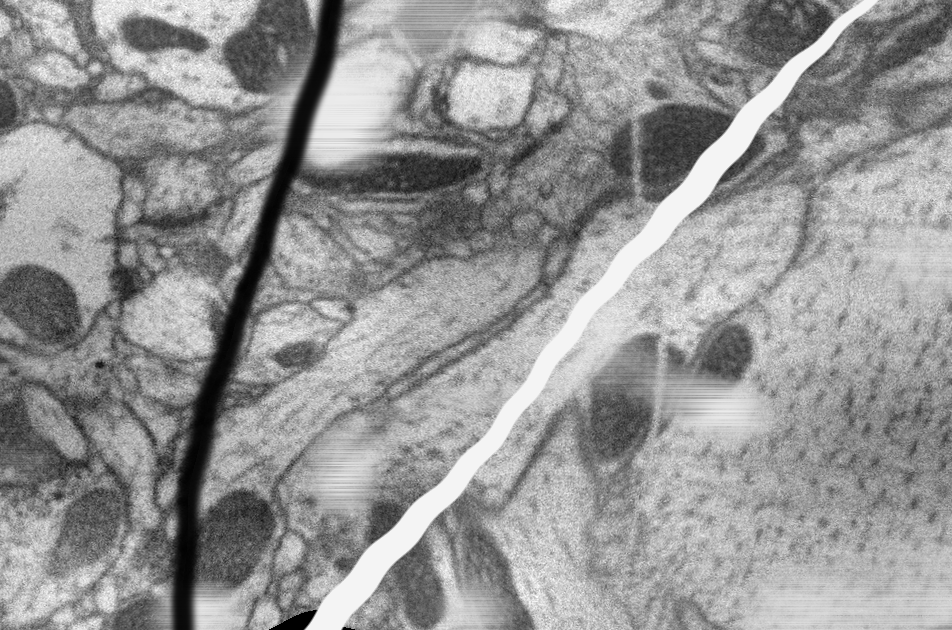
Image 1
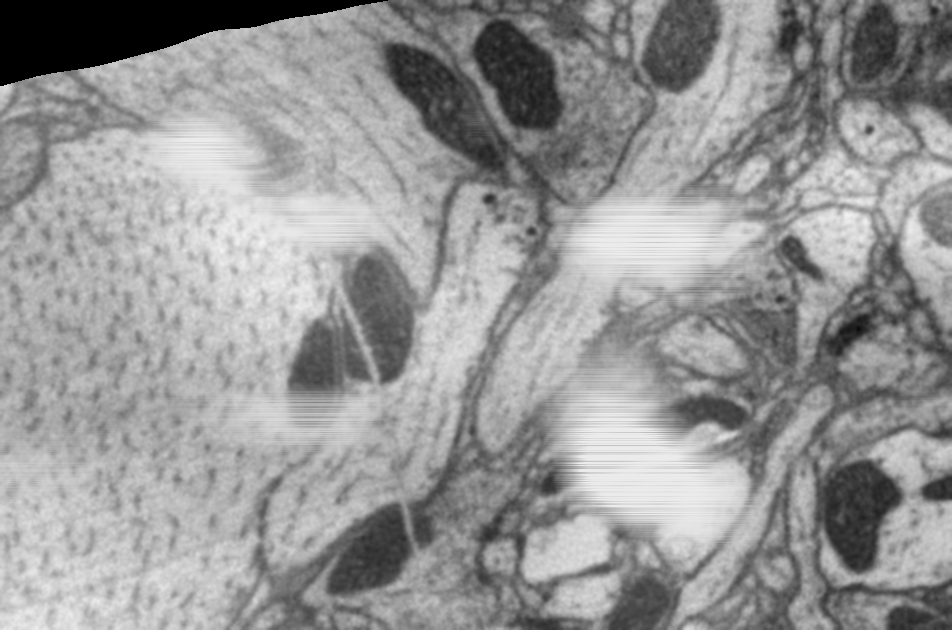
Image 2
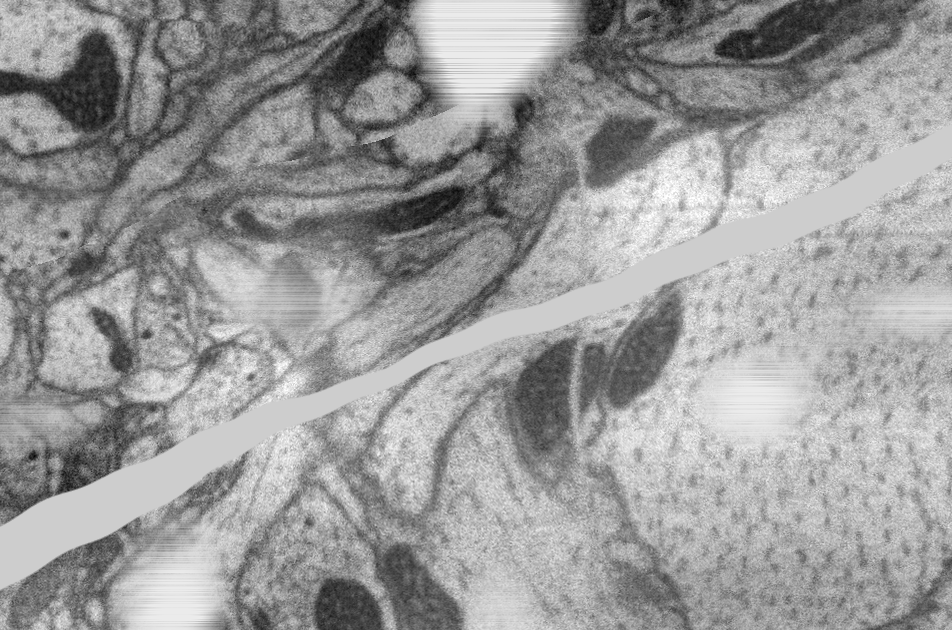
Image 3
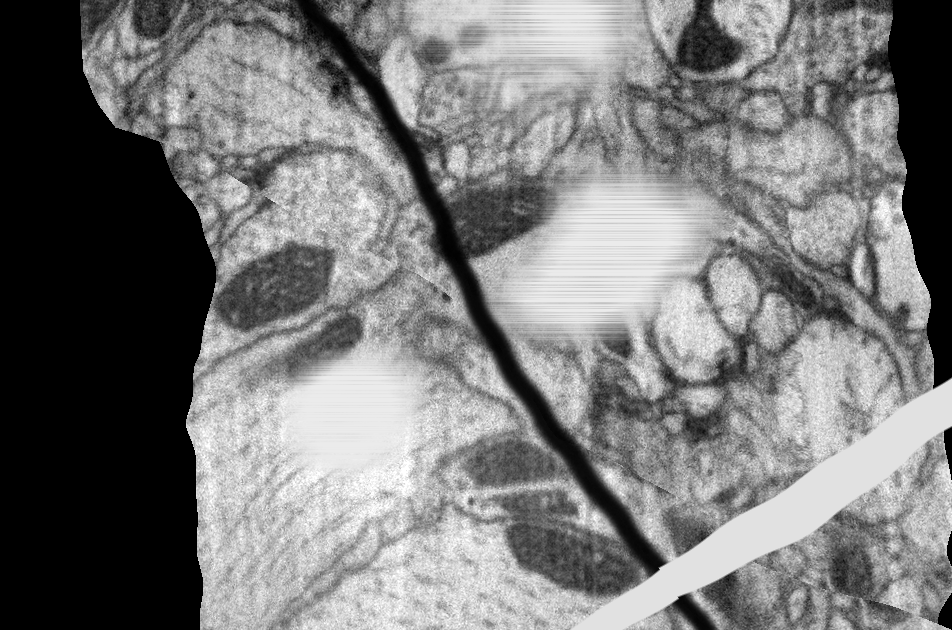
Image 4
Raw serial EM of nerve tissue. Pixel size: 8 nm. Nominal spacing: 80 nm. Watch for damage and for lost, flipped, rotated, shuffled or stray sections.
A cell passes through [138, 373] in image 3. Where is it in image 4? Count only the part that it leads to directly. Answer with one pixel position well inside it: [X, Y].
[401, 78]

